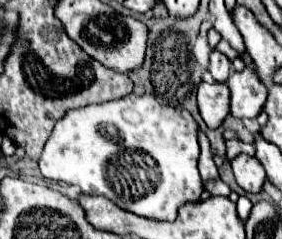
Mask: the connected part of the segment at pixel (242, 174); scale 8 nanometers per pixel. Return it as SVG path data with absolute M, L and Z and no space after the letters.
M239 154L233 158L231 166L233 166L233 174L235 174L237 184L245 192L259 192L263 188L265 170L263 170L261 162L257 162L257 158L247 156L247 154Z

